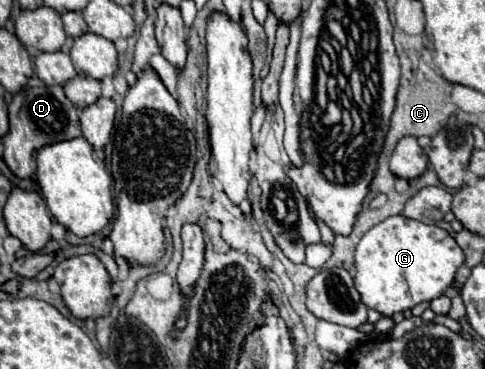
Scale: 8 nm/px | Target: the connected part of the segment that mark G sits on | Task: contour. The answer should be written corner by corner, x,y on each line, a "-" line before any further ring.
404,215
388,217
372,227
356,247
354,287
368,309
384,317
404,313
422,301
440,297
454,281
456,269
464,263
464,253
438,225
426,225

